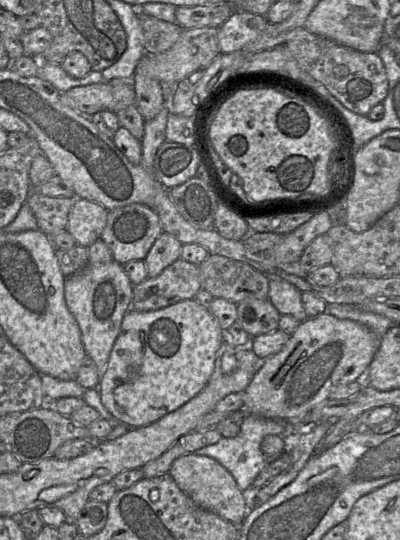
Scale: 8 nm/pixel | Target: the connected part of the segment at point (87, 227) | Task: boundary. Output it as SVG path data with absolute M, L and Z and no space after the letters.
M76 198L68 215L66 230L74 237L77 245L89 247L101 237L107 214L108 210L102 205Z

